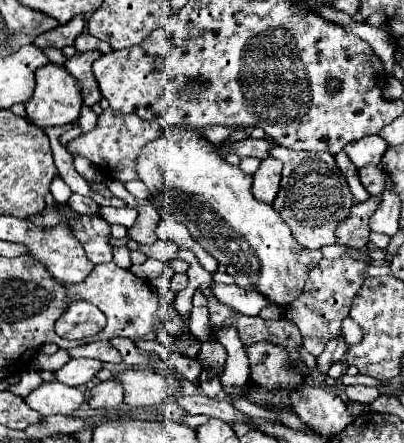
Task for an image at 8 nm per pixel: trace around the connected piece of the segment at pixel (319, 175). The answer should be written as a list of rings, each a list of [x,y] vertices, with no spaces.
[[[275,146],[271,156],[283,162],[283,178],[273,208],[289,224],[293,238],[309,250],[335,244],[335,230],[339,222],[347,220],[347,212],[355,200],[345,176],[339,172],[333,154],[329,152],[295,152],[283,146]]]

